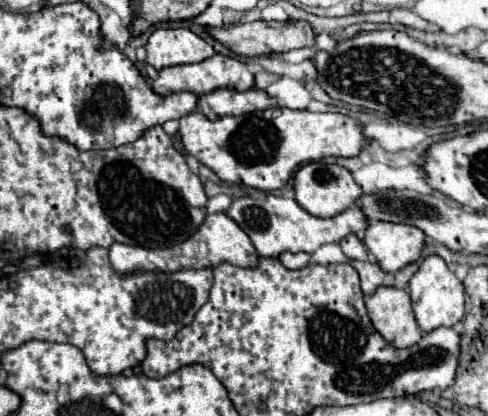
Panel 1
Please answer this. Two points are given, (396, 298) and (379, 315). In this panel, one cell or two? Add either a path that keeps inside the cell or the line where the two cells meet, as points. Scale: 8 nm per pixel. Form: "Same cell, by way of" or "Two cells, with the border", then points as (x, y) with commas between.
Same cell, by way of (381, 302)

